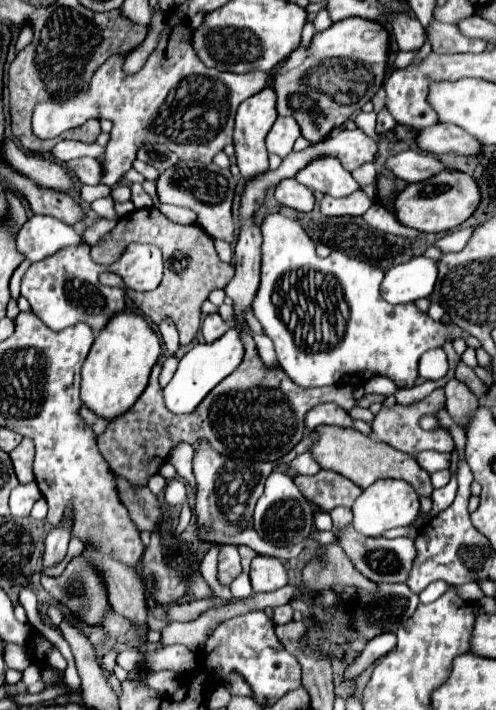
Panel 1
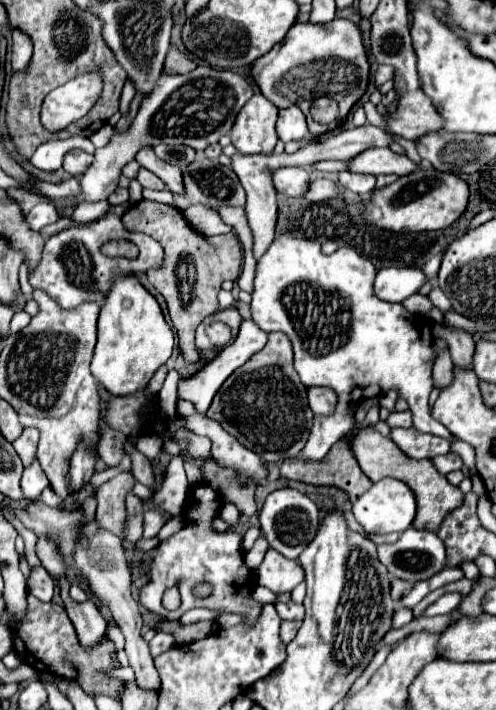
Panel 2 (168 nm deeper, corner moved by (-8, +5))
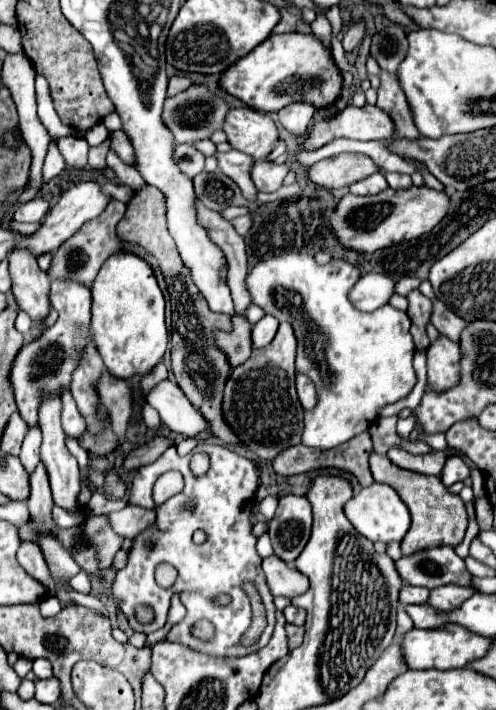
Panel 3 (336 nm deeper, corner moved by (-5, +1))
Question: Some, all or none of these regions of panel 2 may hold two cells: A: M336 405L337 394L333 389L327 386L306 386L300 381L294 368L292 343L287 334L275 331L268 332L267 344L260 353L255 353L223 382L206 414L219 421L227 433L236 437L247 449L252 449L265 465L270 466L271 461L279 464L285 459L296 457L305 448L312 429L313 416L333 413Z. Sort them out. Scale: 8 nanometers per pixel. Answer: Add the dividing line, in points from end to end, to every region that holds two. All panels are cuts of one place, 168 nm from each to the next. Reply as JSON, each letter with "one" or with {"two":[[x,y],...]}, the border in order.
{"A":{"two":[[307,386],[307,403],[313,415]]}}

